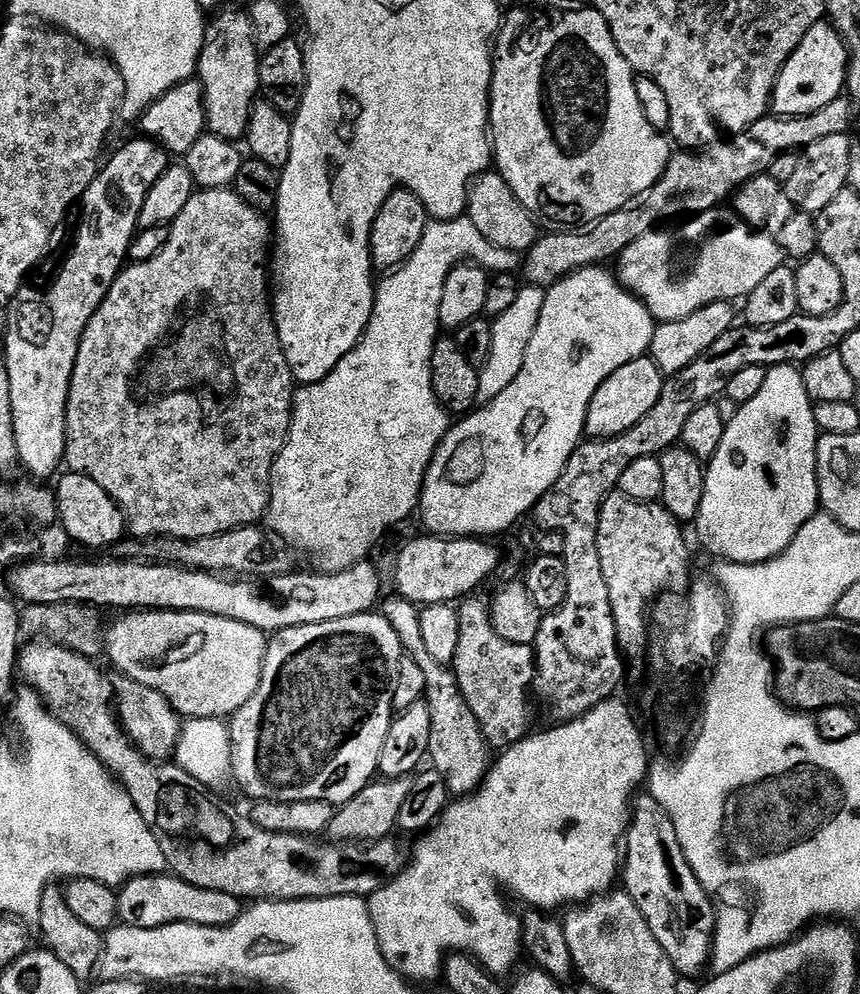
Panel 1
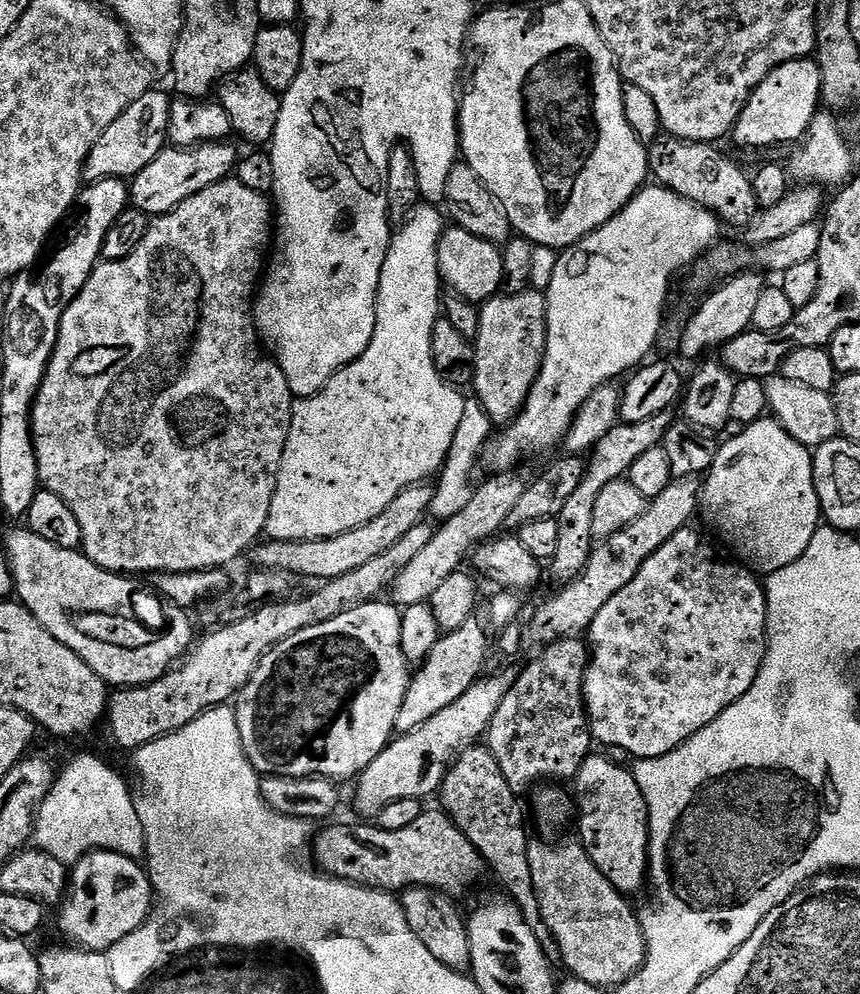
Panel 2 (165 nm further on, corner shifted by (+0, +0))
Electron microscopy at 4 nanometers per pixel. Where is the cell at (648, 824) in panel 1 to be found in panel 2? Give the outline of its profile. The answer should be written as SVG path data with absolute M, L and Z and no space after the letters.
M590 754L582 762L574 777L576 792L574 800L578 805L580 816L580 836L585 848L588 849L588 857L596 863L604 872L604 877L617 888L619 892L633 894L646 884L648 871L648 803L646 798L642 798L642 790L636 781L635 771L623 768L620 764L615 764L612 760L607 760L604 756Z

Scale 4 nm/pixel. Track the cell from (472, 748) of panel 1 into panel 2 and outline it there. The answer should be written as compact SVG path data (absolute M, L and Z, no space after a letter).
M475 744L464 751L461 751L452 762L448 773L446 773L440 789L442 796L441 807L448 816L455 822L459 829L466 834L471 844L480 852L480 856L487 862L487 865L500 875L503 886L510 891L509 897L513 903L520 907L523 920L530 926L534 938L544 947L544 953L548 963L553 966L560 966L564 963L562 950L558 948L558 942L554 934L550 934L550 926L542 918L541 907L538 903L537 892L534 890L533 871L530 869L529 846L530 835L526 830L524 812L518 802L518 794L508 784L506 778L498 766L496 758L491 754L490 749L482 744Z

